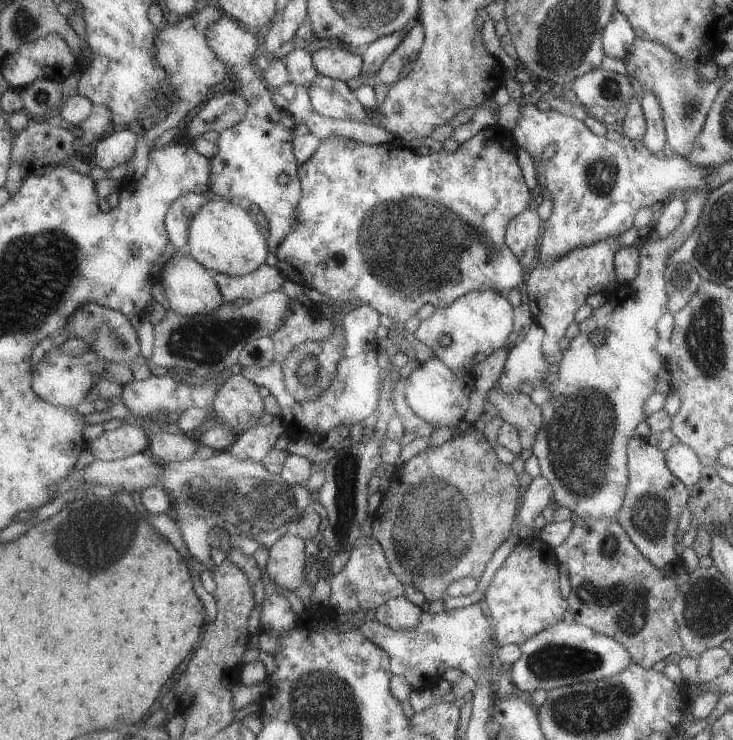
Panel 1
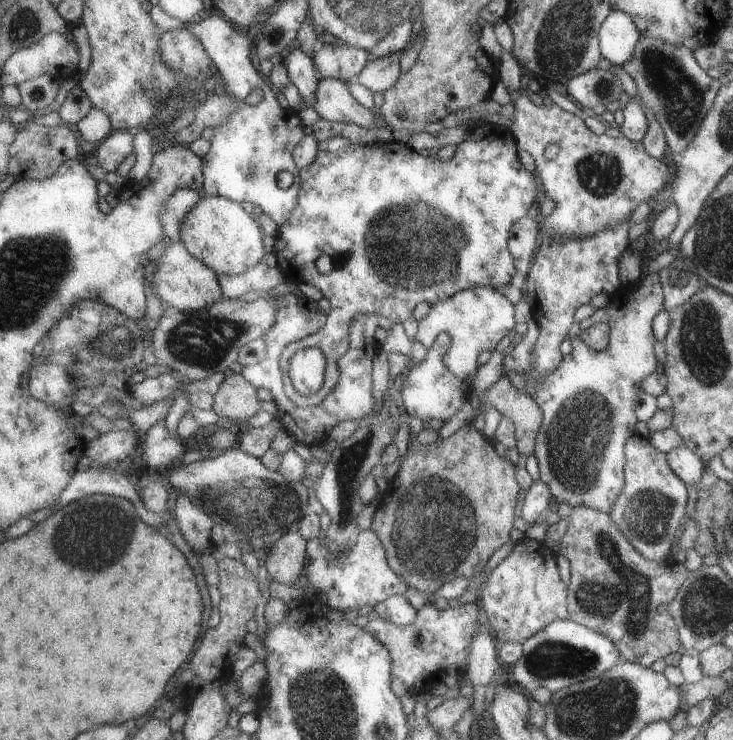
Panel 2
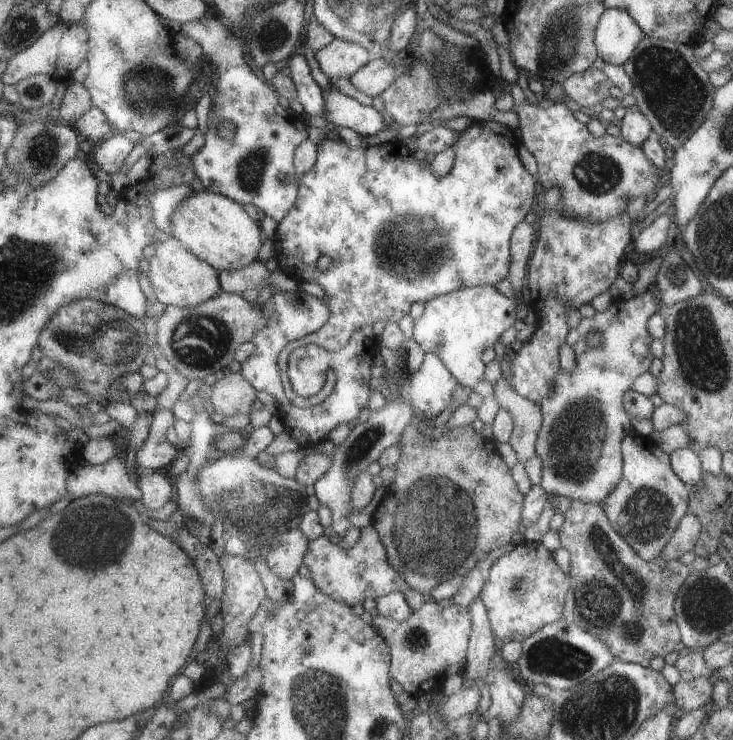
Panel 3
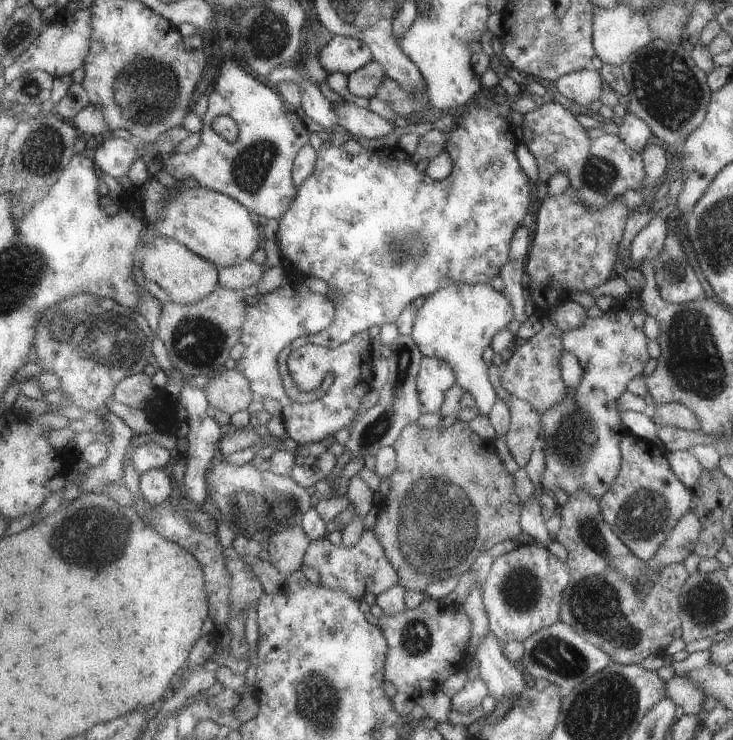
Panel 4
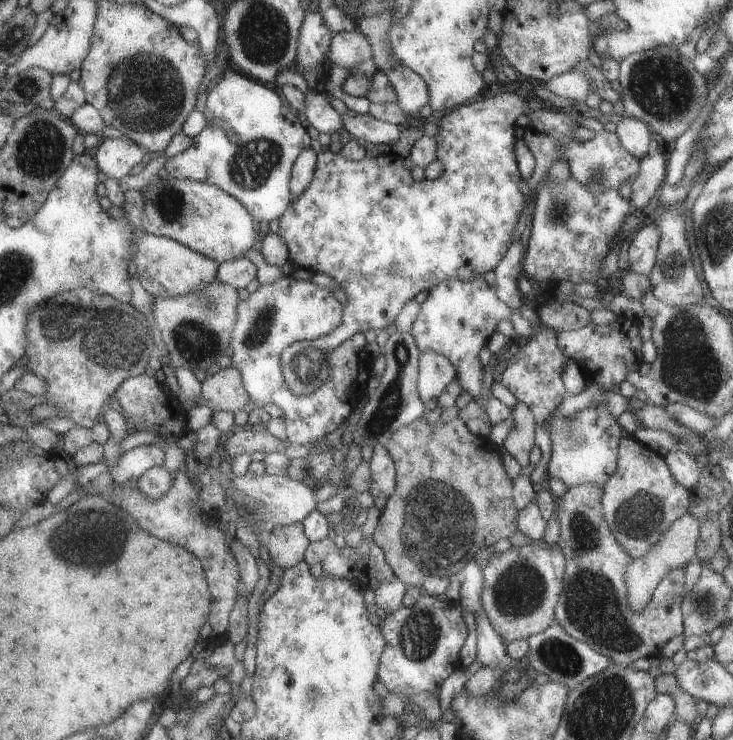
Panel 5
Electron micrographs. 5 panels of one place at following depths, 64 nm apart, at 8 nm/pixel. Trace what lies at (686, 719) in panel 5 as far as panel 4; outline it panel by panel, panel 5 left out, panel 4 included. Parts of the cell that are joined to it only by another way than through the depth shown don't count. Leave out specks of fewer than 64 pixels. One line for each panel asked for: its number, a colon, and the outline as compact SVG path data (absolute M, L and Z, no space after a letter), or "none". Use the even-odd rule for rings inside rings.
4: M673 674L669 680L663 680L665 698L669 698L681 712L681 716L701 716L703 694L695 690L685 678Z

